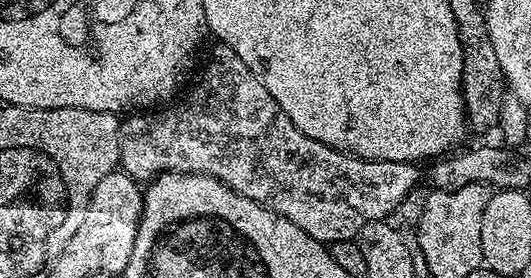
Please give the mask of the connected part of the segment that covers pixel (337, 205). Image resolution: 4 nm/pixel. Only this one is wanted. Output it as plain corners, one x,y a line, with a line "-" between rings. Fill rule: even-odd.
217,44
215,48
212,58
208,61
208,66
204,69
204,74
200,77
200,82
192,90
189,88
179,100
175,103
165,104
155,111
133,112
121,120
119,168
127,173
129,177
140,183
155,179
161,173
167,172
201,173
207,177
213,177
226,187
238,191
238,195
246,195
246,199
254,199
254,203
265,205
270,211
290,219
290,223
294,223
294,227
302,227
302,231
306,231
306,235
310,235
315,241
321,243
351,241
360,234
362,227
366,227
366,223
391,218
395,214
396,208
402,203
402,199
406,199
406,195
410,195
410,191
414,191
414,187
421,184
421,166
419,164
410,161
367,161
361,157
354,157
351,153
340,153
336,149
331,149
326,143
318,143
314,139
302,135
302,131
298,131
298,127
294,127
290,115
286,115
286,111
282,111
282,107
274,99
274,95
270,95
270,91
266,91
266,87
260,82
260,77
254,75
254,71
250,71
250,67
246,67
246,63
242,63
242,59
238,59
238,55
234,55
232,48
221,44

